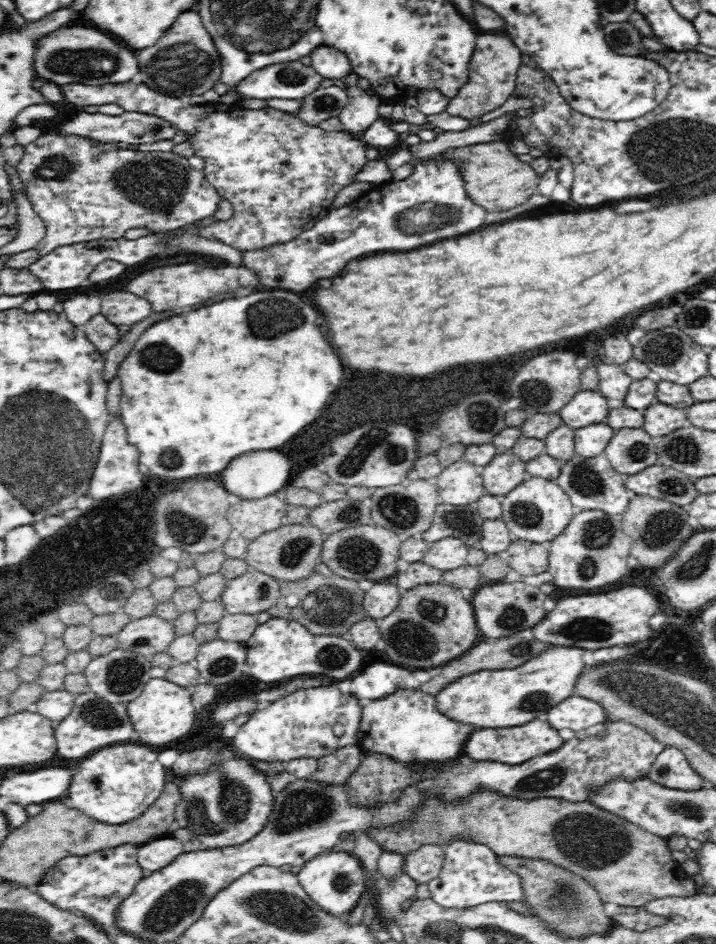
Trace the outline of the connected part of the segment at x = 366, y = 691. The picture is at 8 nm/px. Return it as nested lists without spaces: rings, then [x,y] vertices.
[[[372,664],[351,677],[351,693],[363,703],[378,700],[398,689],[418,689],[434,672],[437,669],[408,670],[392,664]]]

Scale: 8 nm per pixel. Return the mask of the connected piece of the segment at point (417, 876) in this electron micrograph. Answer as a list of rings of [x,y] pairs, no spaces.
[[[429,844],[406,853],[403,870],[419,884],[426,883],[440,874],[444,864],[444,850],[442,845]]]

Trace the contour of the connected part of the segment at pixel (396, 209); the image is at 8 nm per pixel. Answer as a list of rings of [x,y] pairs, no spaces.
[[[446,158],[428,160],[427,163],[415,164],[413,174],[408,178],[375,185],[355,201],[336,209],[332,208],[322,220],[316,221],[312,228],[301,232],[294,240],[265,249],[244,251],[244,261],[241,262],[241,266],[254,273],[261,289],[284,288],[284,290],[300,292],[300,290],[314,286],[322,278],[338,276],[352,258],[364,258],[374,252],[412,250],[418,246],[432,244],[440,238],[450,238],[450,236],[472,232],[480,228],[484,222],[486,222],[486,209],[476,206],[468,197],[468,193],[464,191],[458,163],[452,163]]]

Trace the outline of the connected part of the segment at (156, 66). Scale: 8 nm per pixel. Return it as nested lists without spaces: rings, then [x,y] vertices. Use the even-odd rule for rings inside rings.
[[[184,12],[176,24],[150,48],[138,52],[140,72],[134,76],[136,84],[146,84],[156,92],[177,97],[181,102],[187,97],[200,96],[214,88],[221,78],[221,58],[196,12]]]

